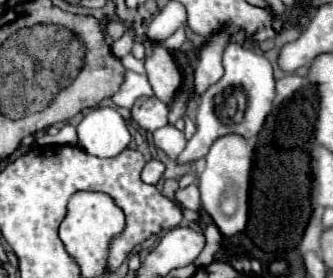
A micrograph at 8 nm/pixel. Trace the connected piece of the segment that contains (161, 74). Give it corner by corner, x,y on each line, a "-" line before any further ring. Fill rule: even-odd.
154,44
154,54
146,58
146,74
150,80
150,86
154,90
154,96
162,102
170,102
178,88
180,88
180,70
168,50

